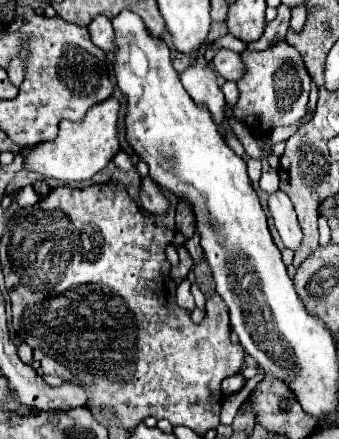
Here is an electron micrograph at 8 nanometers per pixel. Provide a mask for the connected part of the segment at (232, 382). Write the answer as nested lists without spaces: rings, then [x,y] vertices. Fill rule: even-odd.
[[[231,376],[231,378],[227,378],[227,380],[223,380],[223,396],[227,398],[227,396],[233,396],[233,394],[237,394],[243,386],[245,386],[245,378],[243,376]]]

